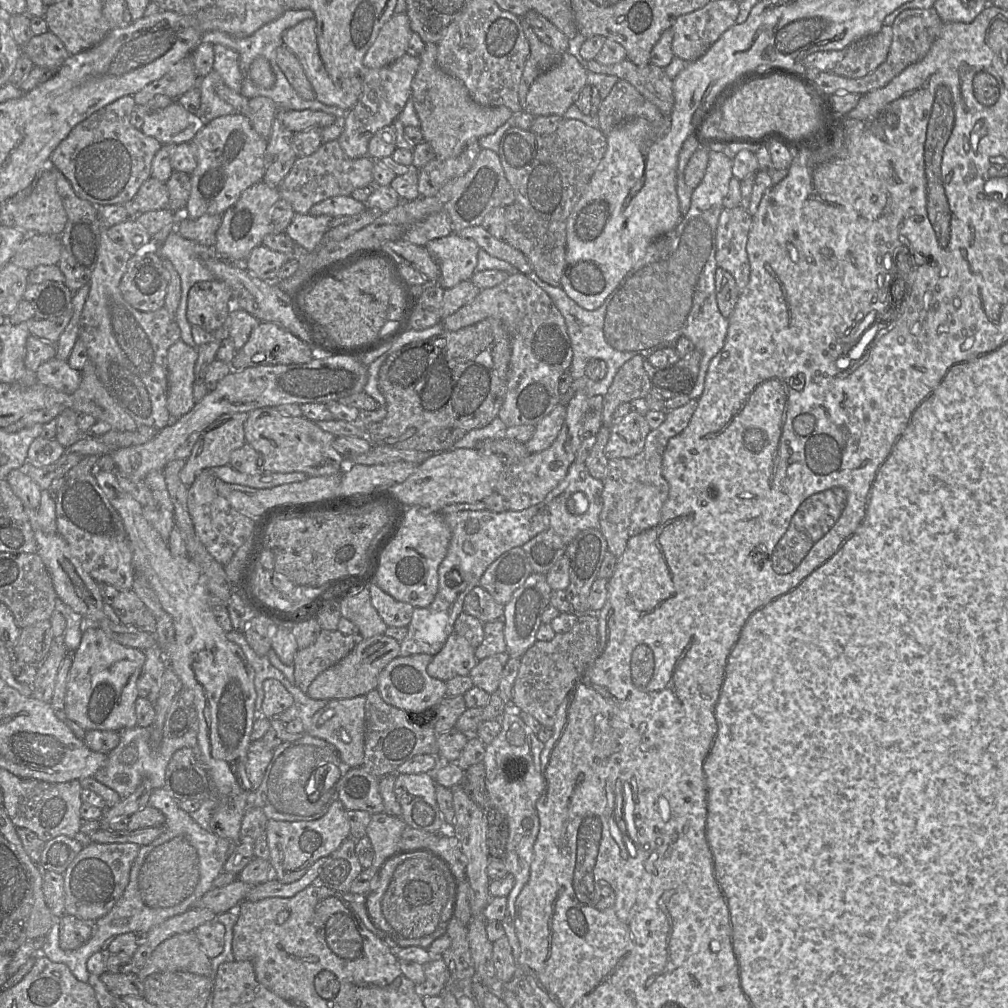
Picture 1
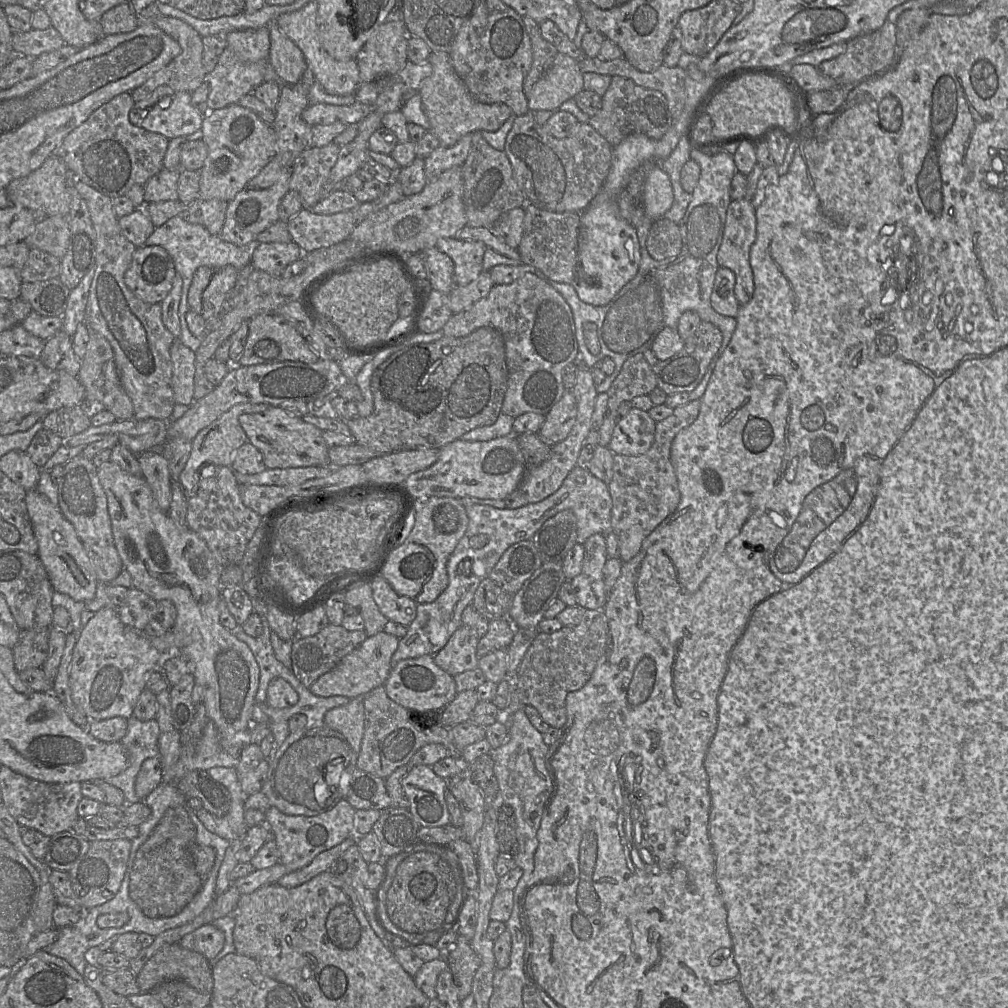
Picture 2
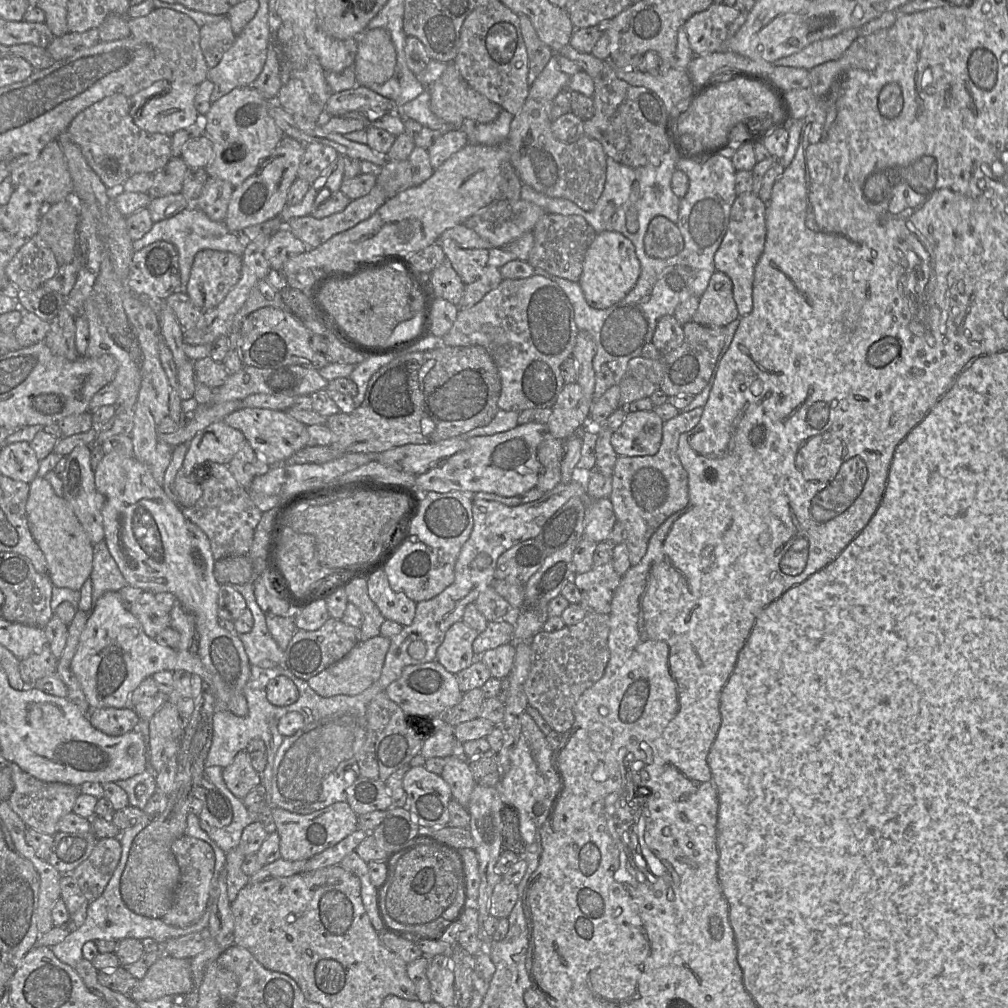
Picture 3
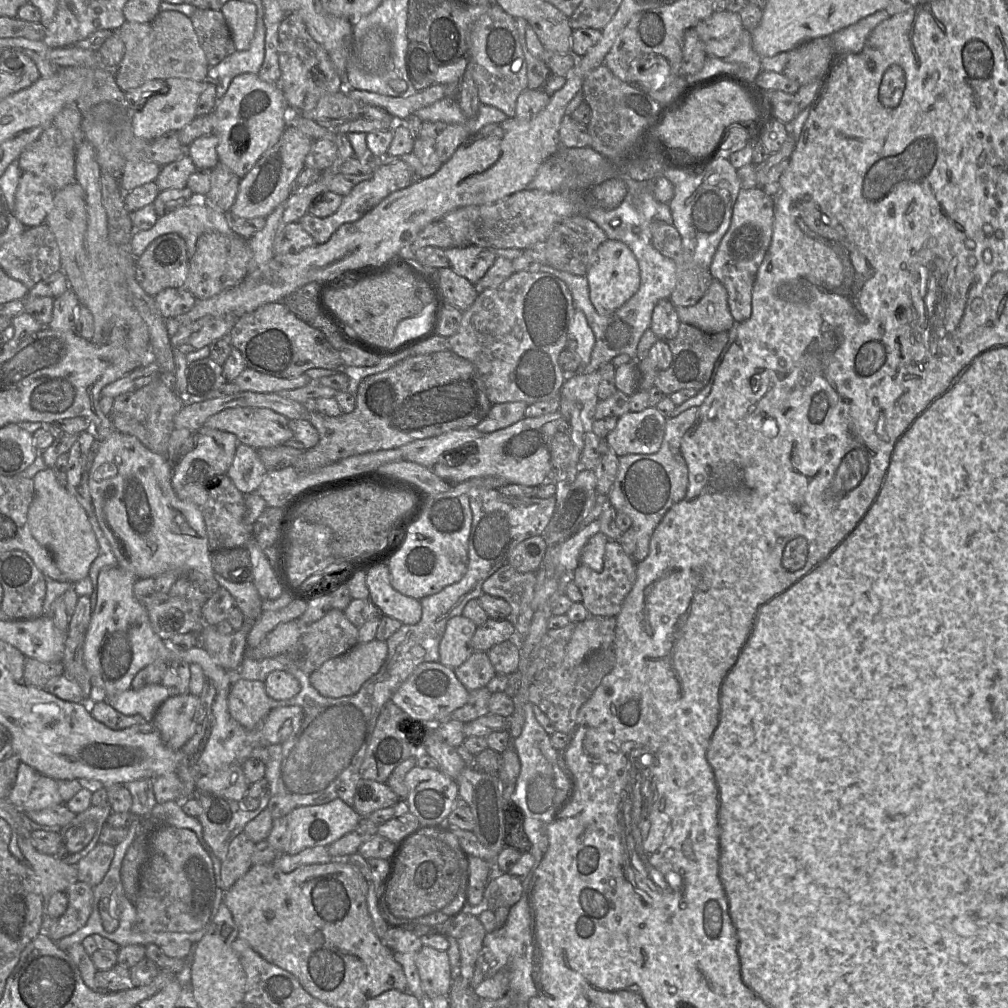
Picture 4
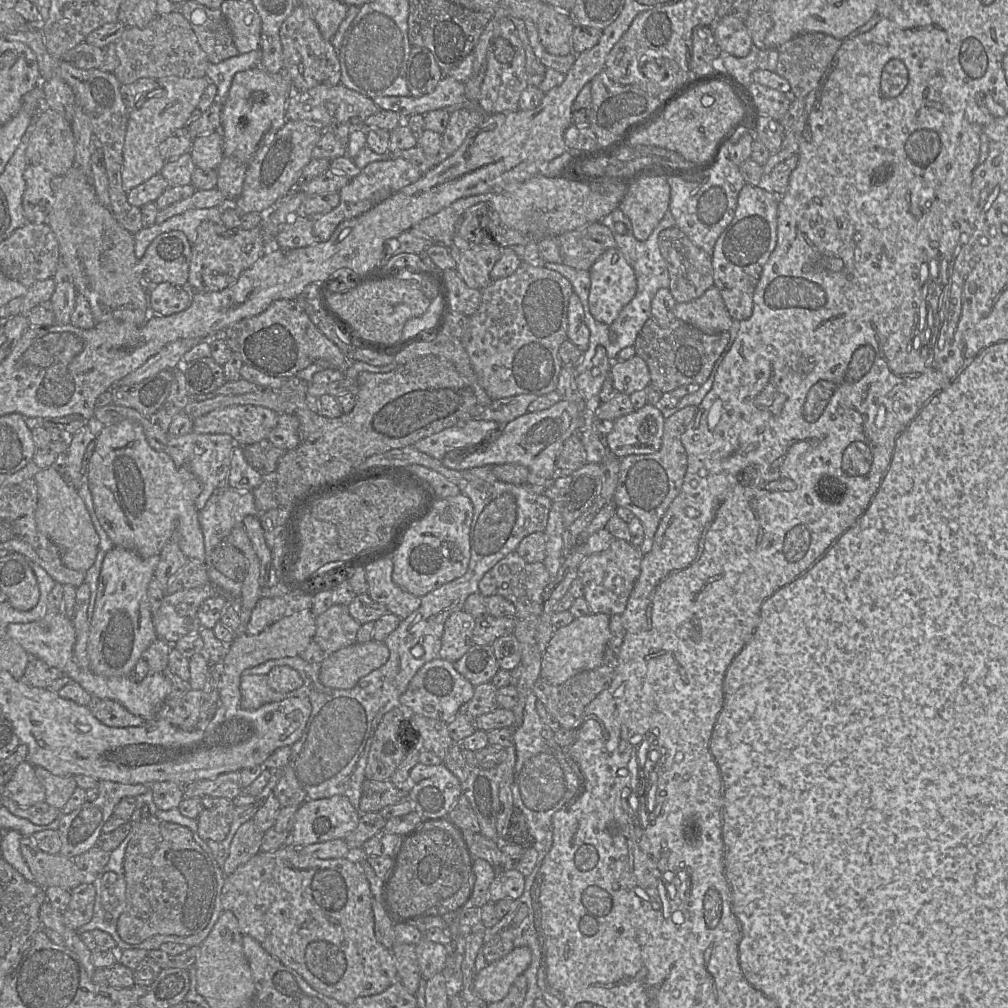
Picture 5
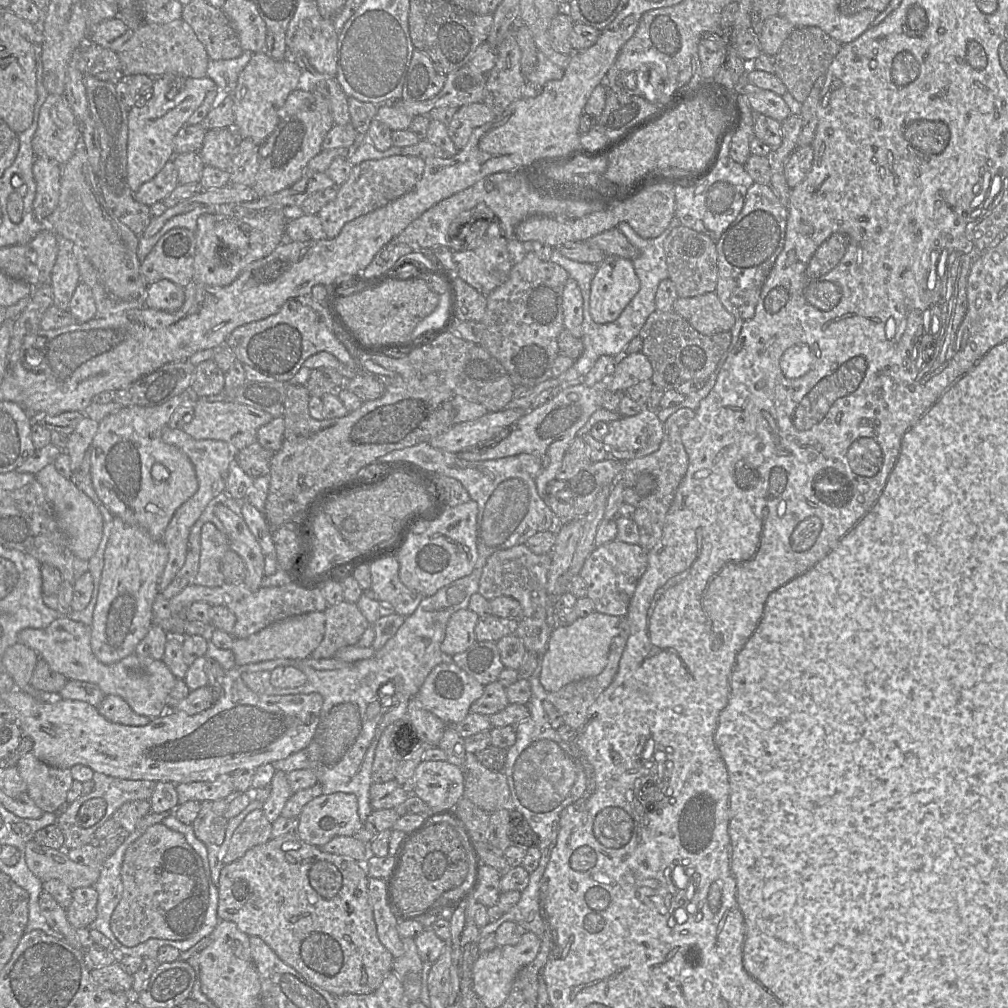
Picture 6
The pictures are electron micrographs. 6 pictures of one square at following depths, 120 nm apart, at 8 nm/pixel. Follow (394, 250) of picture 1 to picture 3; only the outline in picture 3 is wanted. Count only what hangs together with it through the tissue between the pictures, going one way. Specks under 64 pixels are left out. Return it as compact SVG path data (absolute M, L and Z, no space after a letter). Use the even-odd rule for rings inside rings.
M447 258L431 272L431 282L434 295L455 305L459 304L465 284Z

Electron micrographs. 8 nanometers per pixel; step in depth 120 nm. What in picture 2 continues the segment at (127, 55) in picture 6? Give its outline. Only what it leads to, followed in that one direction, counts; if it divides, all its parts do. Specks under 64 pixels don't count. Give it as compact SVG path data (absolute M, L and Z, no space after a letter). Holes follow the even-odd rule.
M159 14L152 20L145 21L152 21L163 32L176 40L180 45L181 52L178 56L173 58L166 66L155 72L141 86L131 91L134 102L139 102L147 98L153 93L153 91L157 87L161 85L169 86L175 92L186 91L192 93L203 82L205 82L206 71L203 66L202 37L191 26L178 18L163 16Z

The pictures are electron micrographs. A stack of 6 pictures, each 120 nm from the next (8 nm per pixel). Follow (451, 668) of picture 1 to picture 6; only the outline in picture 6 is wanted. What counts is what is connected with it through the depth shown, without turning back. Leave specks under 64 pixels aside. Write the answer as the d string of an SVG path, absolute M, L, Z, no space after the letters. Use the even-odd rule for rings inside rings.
M461 609L448 620L445 636L440 649L446 656L452 657L470 648L475 642L475 626L479 616L469 610Z

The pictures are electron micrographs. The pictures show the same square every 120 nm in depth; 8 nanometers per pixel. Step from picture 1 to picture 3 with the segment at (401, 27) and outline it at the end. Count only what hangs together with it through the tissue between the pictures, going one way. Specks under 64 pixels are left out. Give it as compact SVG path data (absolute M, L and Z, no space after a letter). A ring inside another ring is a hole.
M383 28L366 30L357 41L355 75L357 86L383 84L393 75L397 55L389 32Z

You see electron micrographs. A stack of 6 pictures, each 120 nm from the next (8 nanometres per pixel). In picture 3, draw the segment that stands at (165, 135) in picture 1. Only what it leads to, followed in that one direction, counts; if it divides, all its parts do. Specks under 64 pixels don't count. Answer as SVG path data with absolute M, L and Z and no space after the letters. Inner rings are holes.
M172 82L171 90L150 99L142 115L133 118L134 124L149 133L173 135L175 132L199 123L199 113L194 106L198 86L185 82Z

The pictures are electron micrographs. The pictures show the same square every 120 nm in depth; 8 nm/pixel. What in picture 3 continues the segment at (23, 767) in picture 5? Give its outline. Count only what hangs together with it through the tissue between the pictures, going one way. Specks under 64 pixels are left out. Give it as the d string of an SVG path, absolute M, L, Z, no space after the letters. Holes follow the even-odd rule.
M16 763L7 765L11 769L14 789L7 800L12 810L22 819L28 828L38 832L55 835L58 822L66 814L73 812L77 797L81 794L80 787L64 783L45 782L23 771Z

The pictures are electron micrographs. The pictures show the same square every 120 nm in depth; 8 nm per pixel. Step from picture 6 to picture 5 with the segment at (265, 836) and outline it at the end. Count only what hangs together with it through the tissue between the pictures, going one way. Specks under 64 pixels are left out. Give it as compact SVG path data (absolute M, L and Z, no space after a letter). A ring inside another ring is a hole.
M253 819L238 828L230 844L229 856L224 863L223 874L225 877L260 852L263 835L255 827Z

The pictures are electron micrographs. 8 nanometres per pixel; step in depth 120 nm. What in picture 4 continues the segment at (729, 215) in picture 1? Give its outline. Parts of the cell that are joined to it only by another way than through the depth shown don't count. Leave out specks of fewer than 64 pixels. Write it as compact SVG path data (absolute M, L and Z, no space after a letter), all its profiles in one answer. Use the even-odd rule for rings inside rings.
M741 188L734 205L730 227L723 236L710 265L711 275L727 290L734 321L743 322L752 313L752 291L758 269L772 240L774 198L762 188Z

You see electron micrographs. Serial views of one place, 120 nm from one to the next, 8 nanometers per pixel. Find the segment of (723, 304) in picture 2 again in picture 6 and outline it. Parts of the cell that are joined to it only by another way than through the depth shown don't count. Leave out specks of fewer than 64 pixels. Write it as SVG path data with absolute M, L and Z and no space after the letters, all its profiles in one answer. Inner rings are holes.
M715 292L674 301L673 310L704 335L731 331L735 317L720 302Z

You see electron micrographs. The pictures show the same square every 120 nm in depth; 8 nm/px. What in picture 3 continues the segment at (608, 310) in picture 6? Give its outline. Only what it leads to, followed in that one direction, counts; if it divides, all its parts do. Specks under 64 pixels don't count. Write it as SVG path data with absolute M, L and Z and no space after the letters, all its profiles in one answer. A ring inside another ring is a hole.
M603 231L596 235L585 254L579 284L591 307L606 309L626 297L637 283L640 274L641 266L634 244L619 232Z

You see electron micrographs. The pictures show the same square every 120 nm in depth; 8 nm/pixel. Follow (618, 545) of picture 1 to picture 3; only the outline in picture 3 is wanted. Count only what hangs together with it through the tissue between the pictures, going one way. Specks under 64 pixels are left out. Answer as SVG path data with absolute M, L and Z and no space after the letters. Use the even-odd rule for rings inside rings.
M702 407L689 412L679 412L677 416L663 423L662 441L658 452L652 456L618 456L612 475L612 491L609 496L617 521L621 522L627 532L626 545L632 566L638 564L644 557L648 543L654 532L665 520L675 512L685 508L689 501L688 474L684 469L678 454L678 441L682 433L693 429L700 421Z

